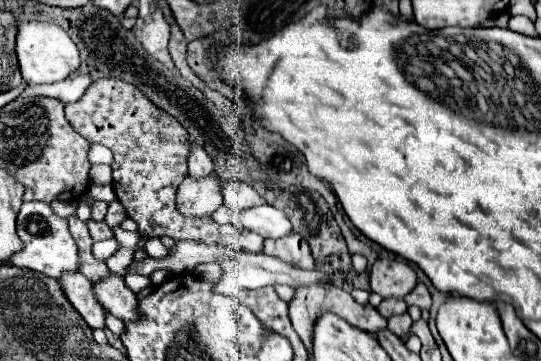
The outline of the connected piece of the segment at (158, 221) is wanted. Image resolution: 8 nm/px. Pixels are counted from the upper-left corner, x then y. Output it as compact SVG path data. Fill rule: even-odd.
M100 78L88 86L78 102L66 104L66 118L90 144L98 142L112 150L112 188L128 218L138 224L136 232L140 238L170 236L174 240L198 240L226 248L248 248L248 242L254 240L254 234L242 228L242 224L220 226L210 216L190 218L178 212L176 192L188 172L188 132L174 116L154 106L134 84L118 78Z

